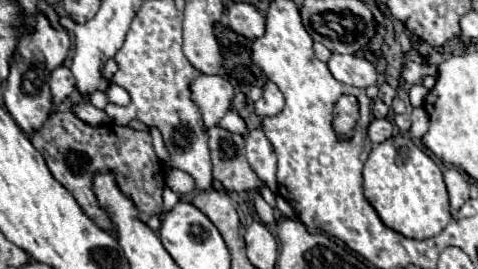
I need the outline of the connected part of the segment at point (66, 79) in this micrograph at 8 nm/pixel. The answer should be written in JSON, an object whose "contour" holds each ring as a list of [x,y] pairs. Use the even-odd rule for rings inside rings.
{"contour":[[[59,67],[51,75],[51,97],[53,105],[61,105],[73,91],[75,91],[75,79],[67,67]]]}

